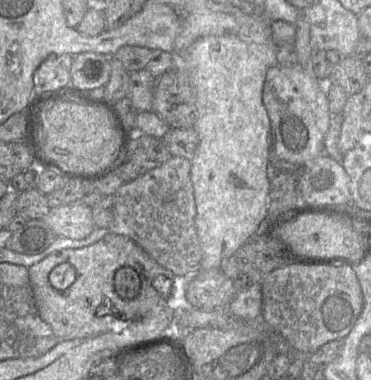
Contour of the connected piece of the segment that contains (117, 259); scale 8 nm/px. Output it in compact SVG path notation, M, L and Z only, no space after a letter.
M108 233L86 247L54 251L28 270L38 313L59 341L120 332L166 306L174 312L193 308L186 299L191 276L173 274L133 240L119 234Z

